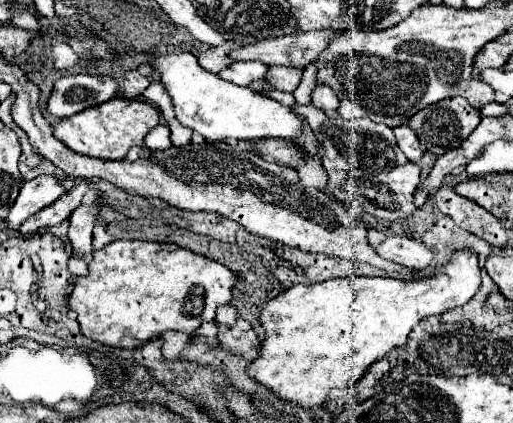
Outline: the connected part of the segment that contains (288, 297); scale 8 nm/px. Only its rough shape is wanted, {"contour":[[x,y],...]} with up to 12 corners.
{"contour":[[477,253],[423,279],[295,285],[249,375],[323,405],[425,317],[465,305]]}

